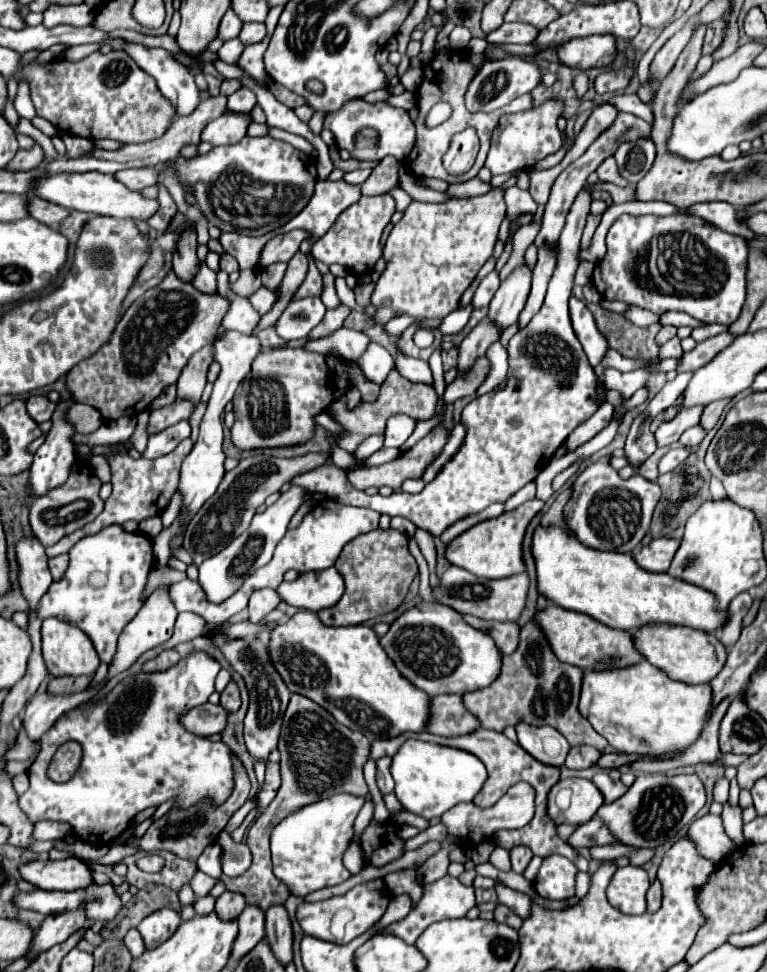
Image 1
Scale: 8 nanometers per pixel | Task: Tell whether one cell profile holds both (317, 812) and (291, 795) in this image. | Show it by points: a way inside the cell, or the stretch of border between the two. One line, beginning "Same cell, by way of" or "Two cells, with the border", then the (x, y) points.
Two cells, with the border (272, 830), (284, 817), (294, 813), (300, 807), (305, 807), (307, 804), (315, 803), (325, 798), (329, 799), (340, 793), (351, 793), (353, 795)

